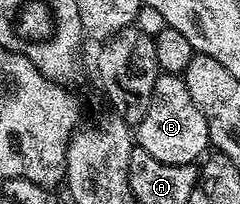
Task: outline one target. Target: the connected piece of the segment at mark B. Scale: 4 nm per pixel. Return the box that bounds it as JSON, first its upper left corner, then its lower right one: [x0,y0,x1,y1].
[137,74,211,167]

